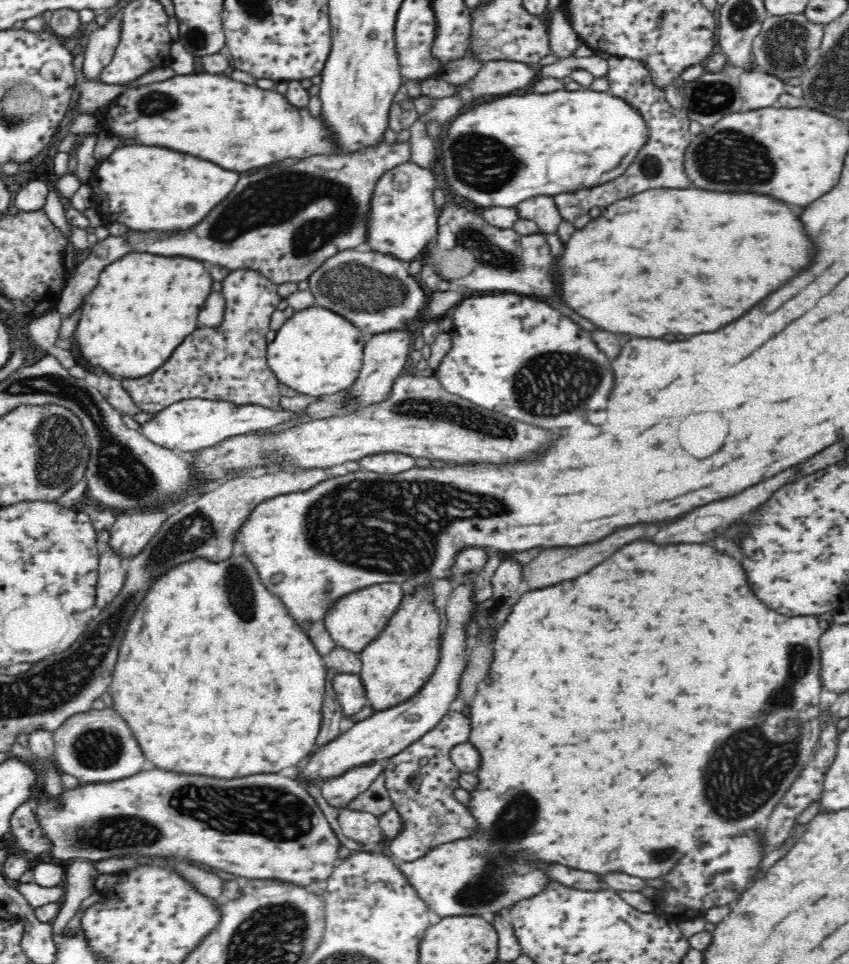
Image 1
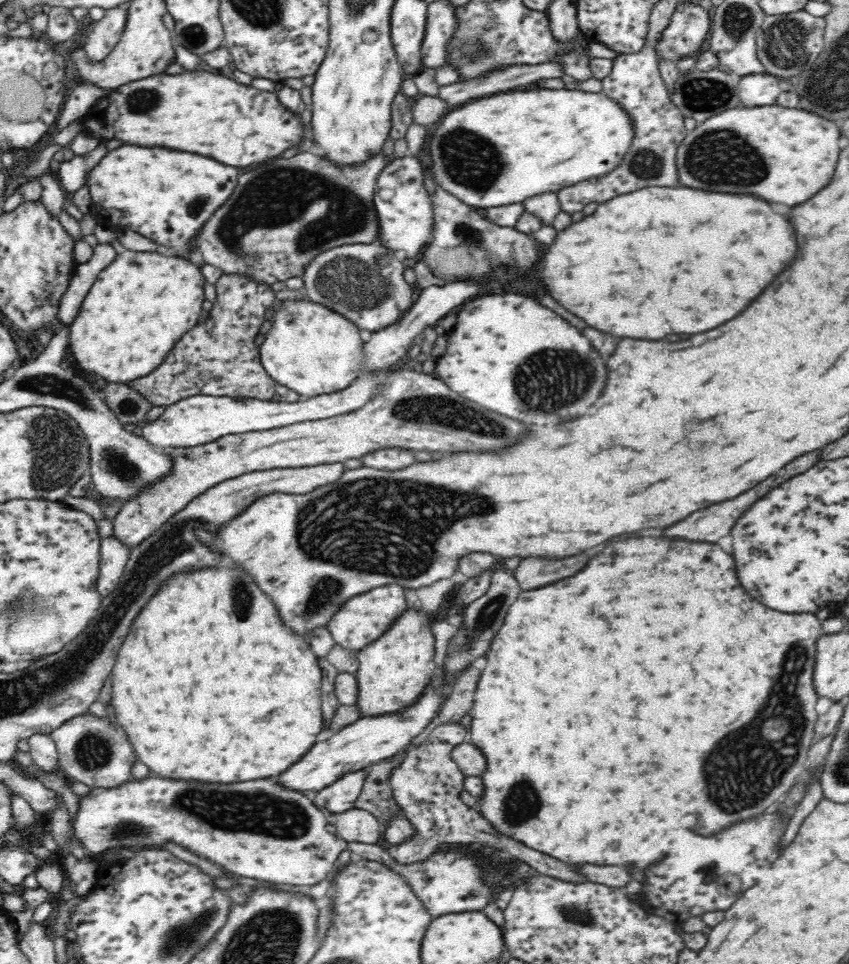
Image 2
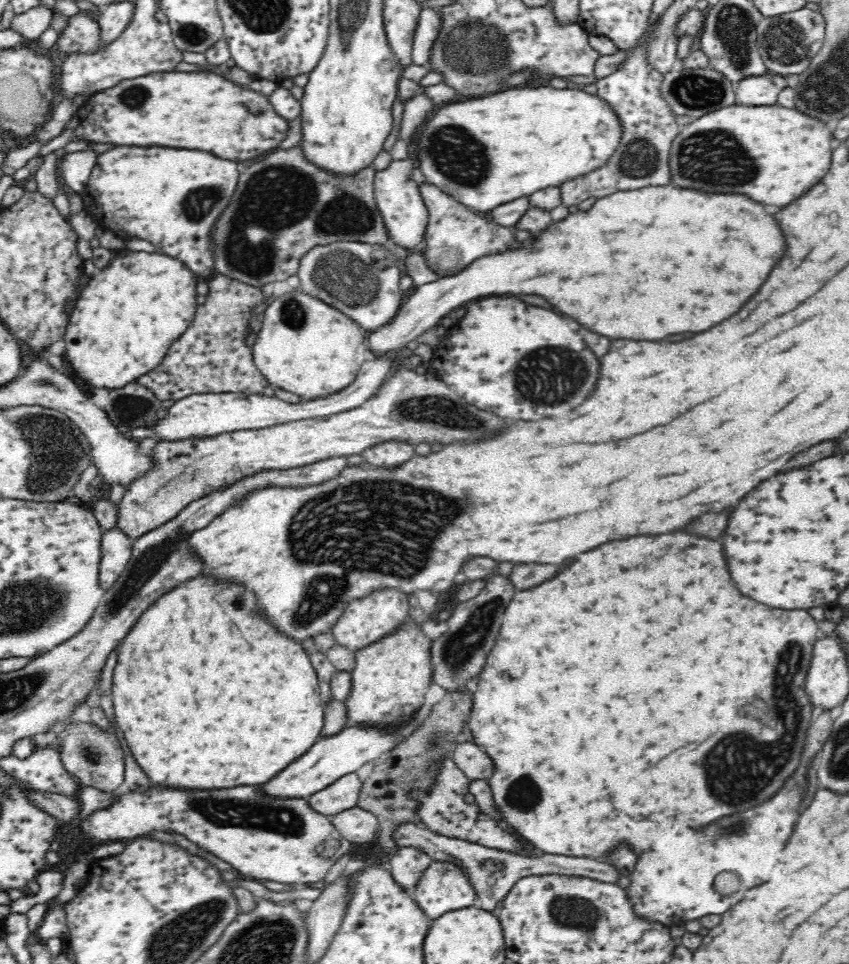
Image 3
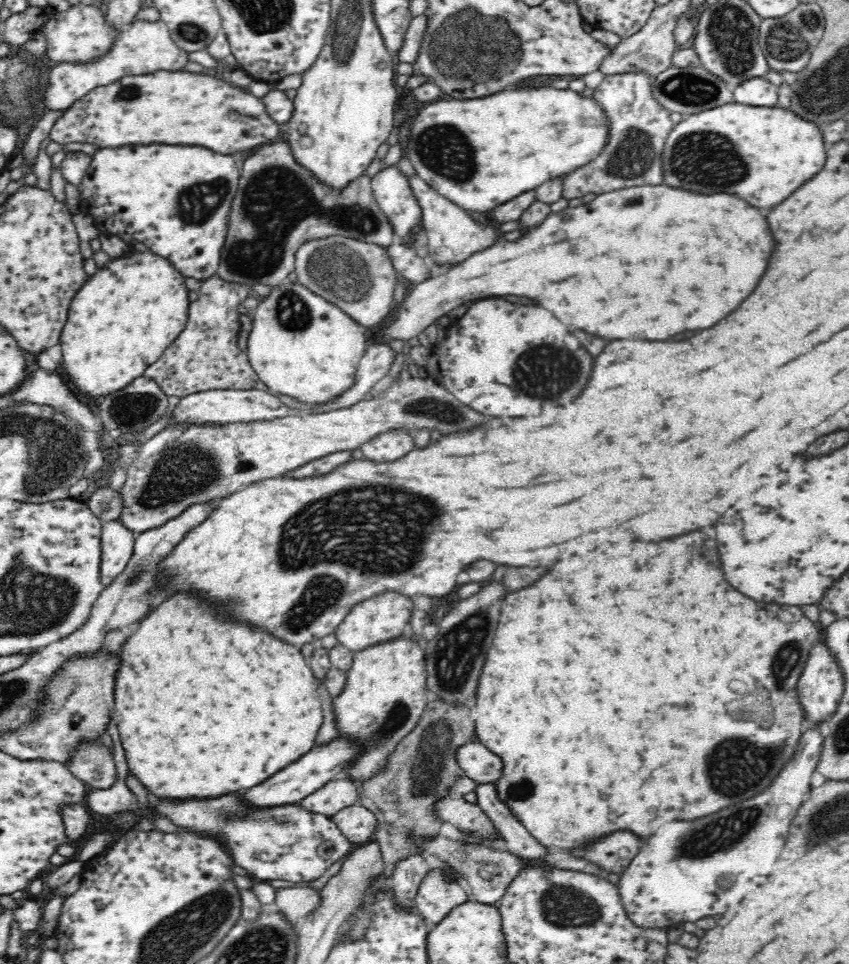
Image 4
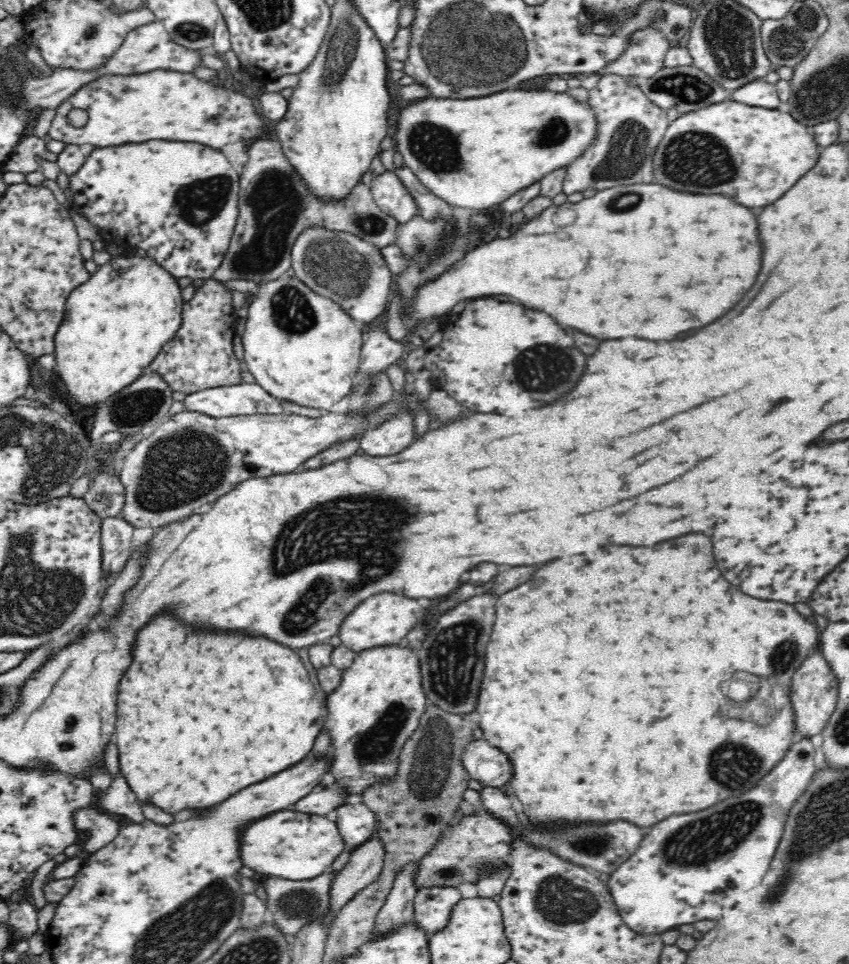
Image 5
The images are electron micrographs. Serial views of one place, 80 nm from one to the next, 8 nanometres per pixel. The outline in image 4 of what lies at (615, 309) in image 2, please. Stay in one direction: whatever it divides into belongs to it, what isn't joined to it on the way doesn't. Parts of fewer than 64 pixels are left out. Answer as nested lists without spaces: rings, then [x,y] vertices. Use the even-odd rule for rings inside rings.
[[[666,183],[658,186],[644,185],[623,188],[600,194],[596,200],[592,200],[586,206],[568,207],[562,213],[551,212],[538,228],[534,228],[530,232],[528,230],[522,230],[522,232],[524,232],[524,238],[520,238],[518,242],[500,240],[498,246],[494,246],[490,250],[484,250],[484,252],[478,252],[478,254],[470,256],[466,262],[458,263],[448,270],[441,270],[436,276],[409,289],[402,303],[399,304],[397,312],[380,327],[380,330],[374,336],[369,336],[370,339],[386,345],[392,340],[405,342],[410,338],[417,337],[426,329],[433,328],[433,324],[438,318],[446,314],[452,315],[460,304],[463,306],[464,302],[468,302],[468,300],[514,294],[514,296],[526,296],[526,298],[532,298],[532,300],[540,302],[540,306],[554,312],[566,324],[572,324],[572,326],[582,328],[590,334],[598,334],[598,336],[604,336],[604,338],[610,338],[610,340],[616,340],[616,338],[618,340],[624,340],[624,338],[626,340],[636,340],[636,338],[638,340],[668,340],[670,336],[676,336],[676,334],[686,332],[686,330],[712,328],[718,320],[722,320],[732,310],[736,310],[758,286],[760,278],[764,276],[764,272],[768,268],[768,260],[770,260],[770,256],[776,248],[776,240],[772,236],[772,230],[768,228],[766,216],[762,216],[762,212],[758,208],[750,206],[746,200],[740,200],[738,196],[730,196],[730,194],[714,194],[714,196],[694,194],[694,192],[686,192],[686,190],[680,190],[680,188],[670,188],[670,186],[666,186]]]

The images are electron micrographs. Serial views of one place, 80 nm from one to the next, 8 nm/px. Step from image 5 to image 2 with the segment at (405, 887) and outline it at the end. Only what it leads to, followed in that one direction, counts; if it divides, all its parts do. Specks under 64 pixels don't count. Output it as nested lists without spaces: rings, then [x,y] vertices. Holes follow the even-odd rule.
[[[435,722],[418,741],[410,744],[410,746],[406,748],[404,756],[398,753],[398,755],[402,757],[402,760],[398,760],[398,766],[392,768],[389,785],[392,787],[392,796],[396,803],[398,803],[398,808],[400,808],[402,816],[406,817],[406,819],[410,821],[410,825],[414,826],[414,836],[410,836],[408,840],[404,840],[401,844],[390,846],[389,854],[392,855],[392,858],[394,858],[398,864],[414,864],[414,862],[426,860],[432,852],[435,852],[437,848],[440,848],[442,845],[478,844],[486,845],[494,849],[502,849],[504,852],[507,852],[508,857],[530,865],[537,874],[542,874],[545,877],[552,877],[572,883],[585,883],[586,881],[590,881],[587,880],[587,876],[584,876],[577,867],[562,862],[560,859],[555,859],[538,851],[526,848],[506,835],[500,835],[500,833],[476,811],[475,807],[468,807],[460,797],[458,797],[458,794],[465,789],[465,774],[460,770],[456,762],[453,761],[451,752],[454,747],[464,742],[464,737],[468,733],[468,726],[460,722]]]

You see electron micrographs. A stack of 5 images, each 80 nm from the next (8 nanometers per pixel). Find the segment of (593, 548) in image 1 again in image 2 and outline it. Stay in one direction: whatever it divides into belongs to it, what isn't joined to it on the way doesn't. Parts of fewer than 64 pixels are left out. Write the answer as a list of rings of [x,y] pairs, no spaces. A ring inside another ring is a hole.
[[[580,552],[576,556],[560,558],[560,560],[544,560],[544,558],[524,558],[515,569],[516,580],[522,591],[535,590],[540,586],[558,582],[562,578],[570,578],[580,572],[592,556],[588,552]]]

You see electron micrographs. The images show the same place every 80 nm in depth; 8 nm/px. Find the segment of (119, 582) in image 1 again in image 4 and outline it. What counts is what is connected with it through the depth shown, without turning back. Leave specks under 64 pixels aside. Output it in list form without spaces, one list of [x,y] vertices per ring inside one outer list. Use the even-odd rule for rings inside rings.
[[[119,520],[102,525],[100,578],[105,588],[124,571],[131,559],[134,542],[134,533]]]

